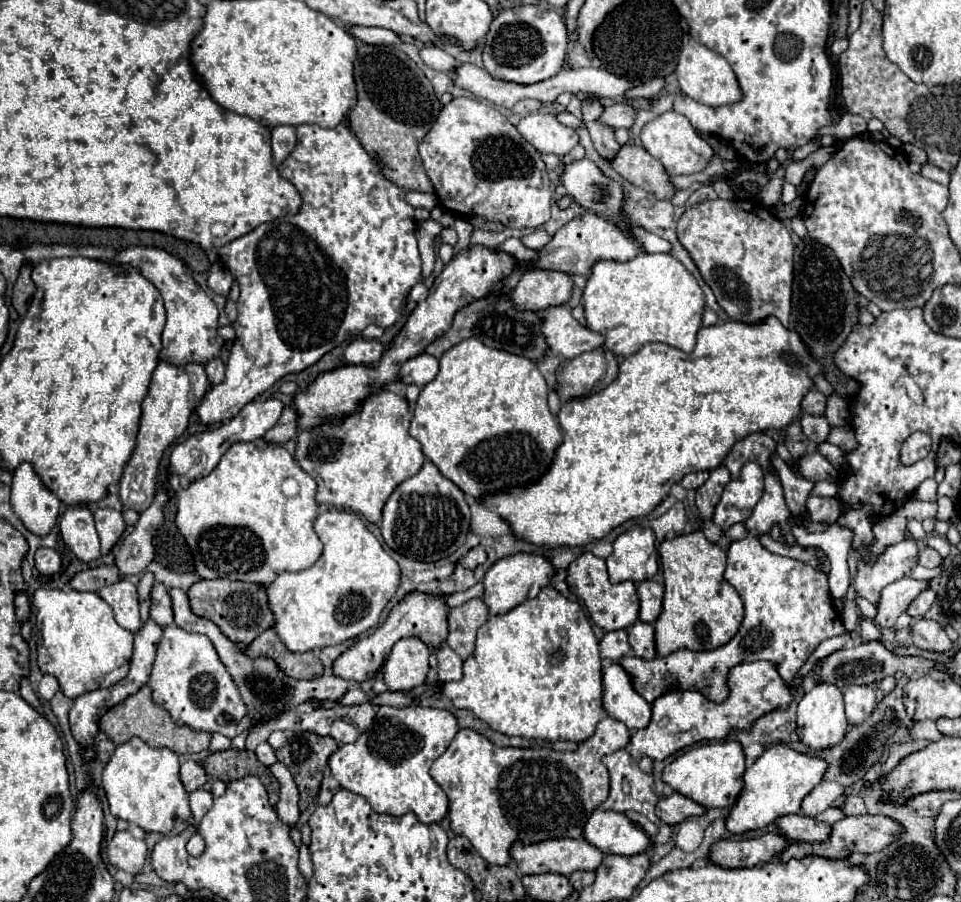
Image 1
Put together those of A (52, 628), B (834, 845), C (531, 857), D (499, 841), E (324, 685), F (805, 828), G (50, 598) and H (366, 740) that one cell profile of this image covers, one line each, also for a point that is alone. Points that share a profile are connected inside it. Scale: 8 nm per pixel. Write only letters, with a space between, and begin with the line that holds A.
A G
B
C
D
E
F
H

